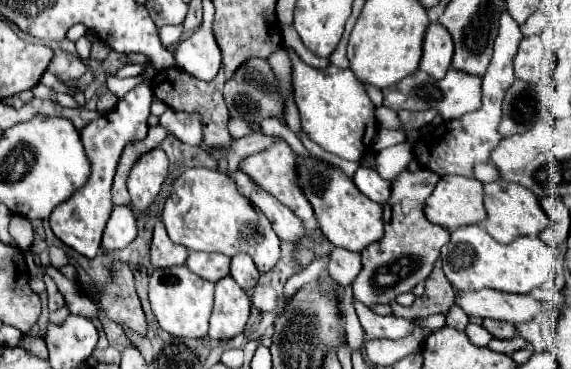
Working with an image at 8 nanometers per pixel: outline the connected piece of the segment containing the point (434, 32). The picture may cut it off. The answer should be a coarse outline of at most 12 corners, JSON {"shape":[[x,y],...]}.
{"shape":[[432,22],[420,68],[440,80],[452,64],[450,32]]}

